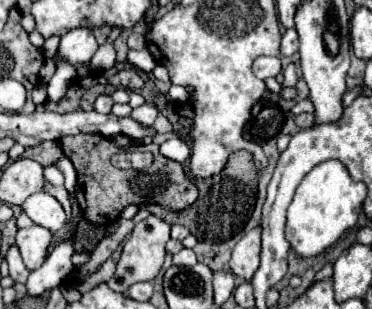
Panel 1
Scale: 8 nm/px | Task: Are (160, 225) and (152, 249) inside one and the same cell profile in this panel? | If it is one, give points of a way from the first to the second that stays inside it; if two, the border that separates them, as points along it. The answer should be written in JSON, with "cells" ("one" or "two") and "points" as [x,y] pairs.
{"cells":"one","points":[[160,239]]}

